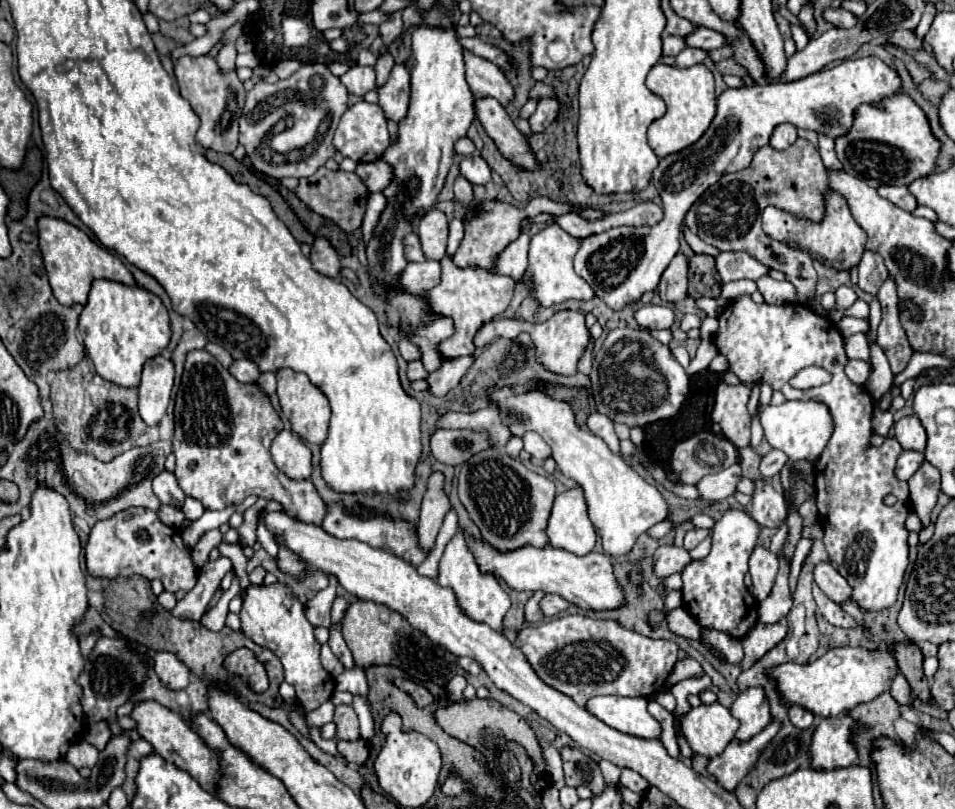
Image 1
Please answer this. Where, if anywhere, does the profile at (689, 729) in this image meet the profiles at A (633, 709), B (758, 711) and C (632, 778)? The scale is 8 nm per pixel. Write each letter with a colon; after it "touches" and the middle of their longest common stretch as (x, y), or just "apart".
A: apart
B: touches (738, 722)
C: apart

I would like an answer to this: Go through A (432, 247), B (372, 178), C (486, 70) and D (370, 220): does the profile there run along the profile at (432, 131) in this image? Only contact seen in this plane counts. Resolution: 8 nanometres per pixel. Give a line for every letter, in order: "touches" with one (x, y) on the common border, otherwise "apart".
A: touches (421, 216)
B: touches (392, 172)
C: touches (465, 76)
D: touches (379, 218)

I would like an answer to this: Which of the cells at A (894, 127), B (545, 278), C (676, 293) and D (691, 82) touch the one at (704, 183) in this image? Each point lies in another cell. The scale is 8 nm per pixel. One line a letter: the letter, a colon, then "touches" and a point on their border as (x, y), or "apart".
A: touches (861, 104)
B: touches (579, 274)
C: touches (664, 270)
D: touches (699, 138)

